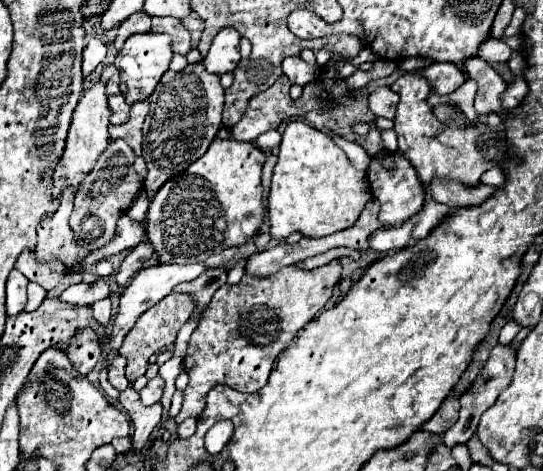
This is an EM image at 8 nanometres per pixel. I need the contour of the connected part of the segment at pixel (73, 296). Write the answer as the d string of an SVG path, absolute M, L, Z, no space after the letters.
M97 279L95 283L77 283L59 295L59 299L74 305L89 305L99 299L109 297L109 285L105 279Z

